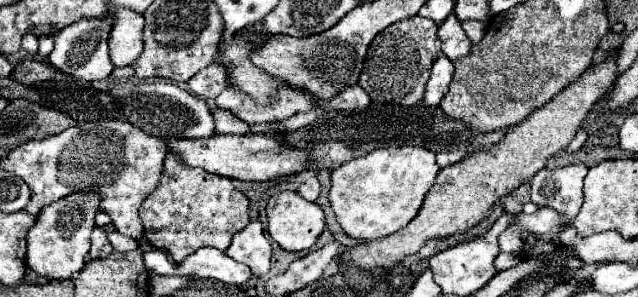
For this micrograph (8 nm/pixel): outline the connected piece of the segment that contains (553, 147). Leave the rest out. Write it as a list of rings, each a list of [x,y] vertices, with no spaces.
[[[609,57],[603,63],[593,65],[589,71],[581,75],[577,83],[565,87],[565,91],[557,93],[545,107],[533,111],[521,125],[509,127],[503,141],[495,149],[473,153],[463,161],[459,161],[457,165],[441,169],[423,201],[421,211],[407,227],[385,239],[361,241],[357,247],[345,251],[341,255],[341,261],[355,263],[363,269],[393,267],[399,261],[403,261],[407,255],[417,253],[429,239],[441,239],[457,231],[467,231],[469,227],[475,227],[489,213],[489,207],[493,203],[497,203],[503,195],[509,195],[523,181],[529,181],[539,169],[545,167],[549,157],[553,157],[571,143],[583,119],[589,115],[593,103],[599,97],[603,97],[613,85],[615,75],[617,75],[615,57]]]

